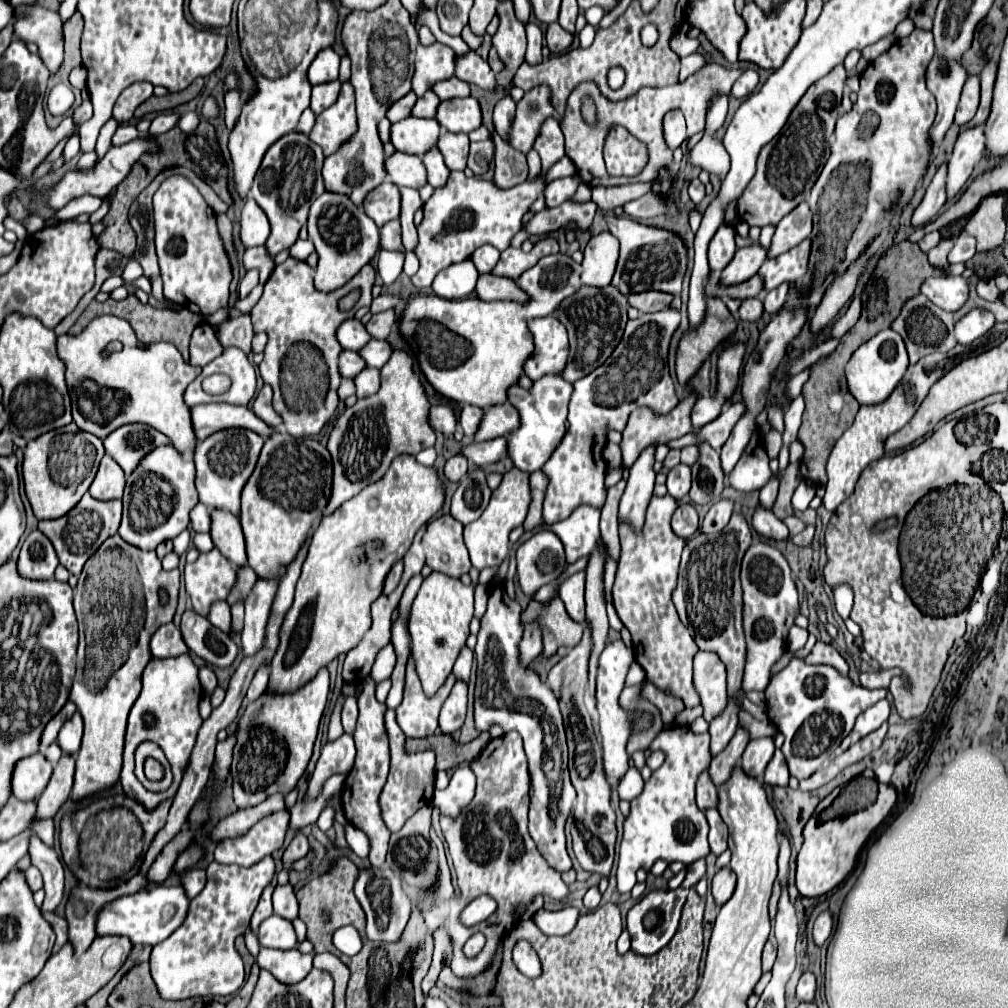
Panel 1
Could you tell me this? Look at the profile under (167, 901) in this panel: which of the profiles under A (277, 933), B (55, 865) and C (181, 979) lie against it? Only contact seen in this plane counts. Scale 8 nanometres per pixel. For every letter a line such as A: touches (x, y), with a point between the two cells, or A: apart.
A: apart
B: apart
C: touches (177, 927)

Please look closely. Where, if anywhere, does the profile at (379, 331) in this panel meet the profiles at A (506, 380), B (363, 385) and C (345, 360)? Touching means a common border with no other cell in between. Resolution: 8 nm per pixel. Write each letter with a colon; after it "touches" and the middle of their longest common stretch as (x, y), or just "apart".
A: touches (394, 313)
B: apart
C: apart

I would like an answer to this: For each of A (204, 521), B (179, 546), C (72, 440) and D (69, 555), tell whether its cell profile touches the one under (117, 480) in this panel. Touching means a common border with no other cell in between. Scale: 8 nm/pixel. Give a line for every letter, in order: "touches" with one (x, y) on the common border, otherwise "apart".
A: apart
B: apart
C: touches (95, 473)
D: touches (102, 499)

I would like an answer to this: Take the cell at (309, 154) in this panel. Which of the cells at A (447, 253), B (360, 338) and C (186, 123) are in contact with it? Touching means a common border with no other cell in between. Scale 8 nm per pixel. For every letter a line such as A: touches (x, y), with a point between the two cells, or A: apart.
A: apart
B: apart
C: apart

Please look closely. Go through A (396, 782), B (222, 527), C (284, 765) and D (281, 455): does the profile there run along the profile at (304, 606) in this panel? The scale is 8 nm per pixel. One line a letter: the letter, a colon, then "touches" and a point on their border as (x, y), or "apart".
A: apart
B: apart
C: touches (296, 688)
D: touches (314, 528)

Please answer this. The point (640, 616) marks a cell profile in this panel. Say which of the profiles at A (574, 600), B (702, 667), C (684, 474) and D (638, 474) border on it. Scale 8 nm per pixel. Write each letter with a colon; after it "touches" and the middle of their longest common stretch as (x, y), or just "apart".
A: apart
B: touches (691, 678)
C: touches (673, 497)
D: touches (643, 519)

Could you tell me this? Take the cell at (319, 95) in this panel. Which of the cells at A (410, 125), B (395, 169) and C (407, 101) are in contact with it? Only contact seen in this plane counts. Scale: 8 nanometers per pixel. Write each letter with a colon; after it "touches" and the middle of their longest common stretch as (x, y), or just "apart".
A: apart
B: apart
C: apart

